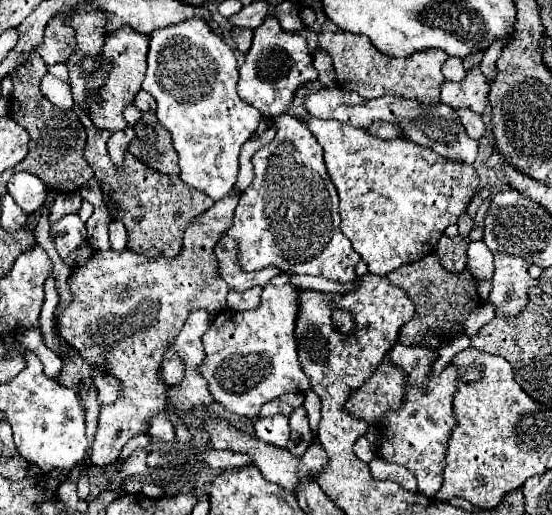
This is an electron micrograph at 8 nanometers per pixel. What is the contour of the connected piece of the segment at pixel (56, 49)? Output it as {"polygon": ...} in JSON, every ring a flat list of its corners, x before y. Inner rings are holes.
{"polygon":[[61,17,49,21,45,27,43,45,37,51,47,65,65,63,67,57,75,51,75,35,71,33,71,27]]}

